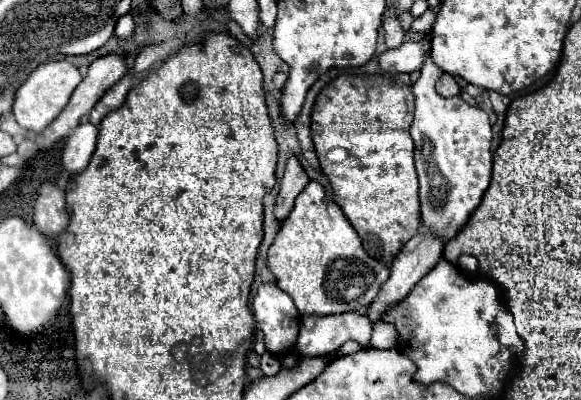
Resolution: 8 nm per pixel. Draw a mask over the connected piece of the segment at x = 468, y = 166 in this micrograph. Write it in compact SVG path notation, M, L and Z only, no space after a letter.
M429 52L421 66L419 80L411 86L415 96L415 118L411 136L415 140L415 168L419 174L421 222L431 226L441 238L453 238L479 206L491 182L491 124L479 106L469 106L461 96L443 98L435 92L435 82L443 70L433 66Z

